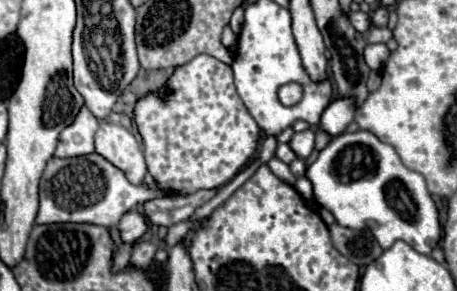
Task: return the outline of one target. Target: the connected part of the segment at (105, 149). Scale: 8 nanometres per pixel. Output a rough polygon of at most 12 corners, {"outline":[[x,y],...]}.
{"outline":[[100,121],[96,153],[130,183],[146,175],[142,145],[122,125]]}

